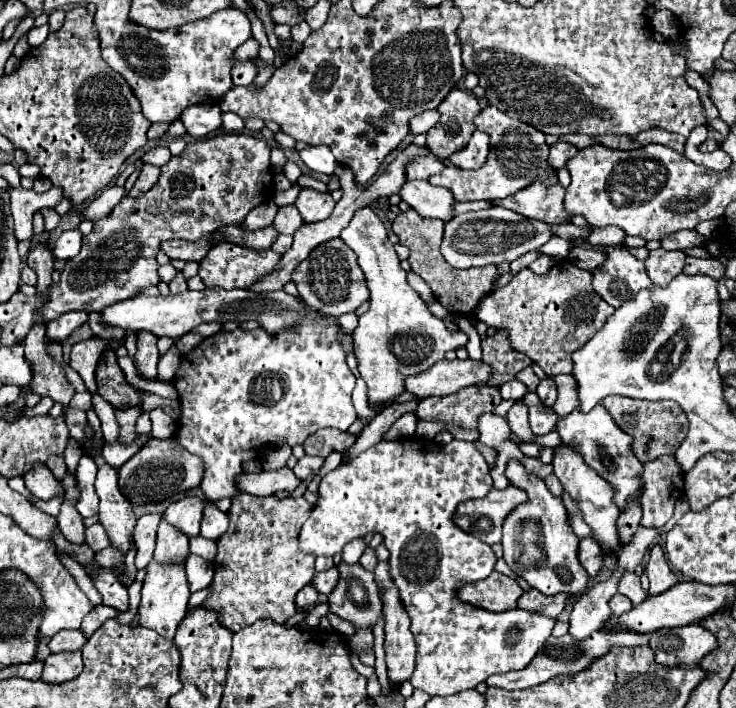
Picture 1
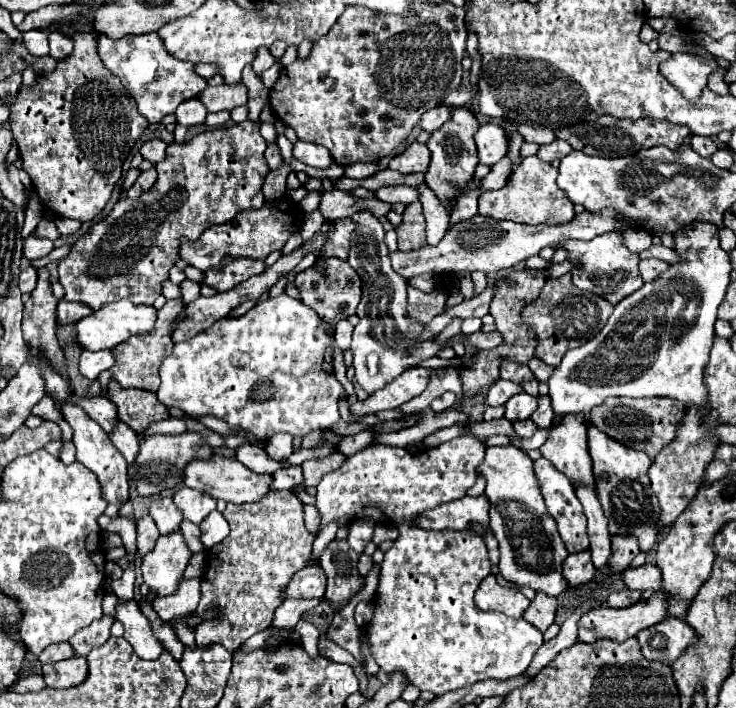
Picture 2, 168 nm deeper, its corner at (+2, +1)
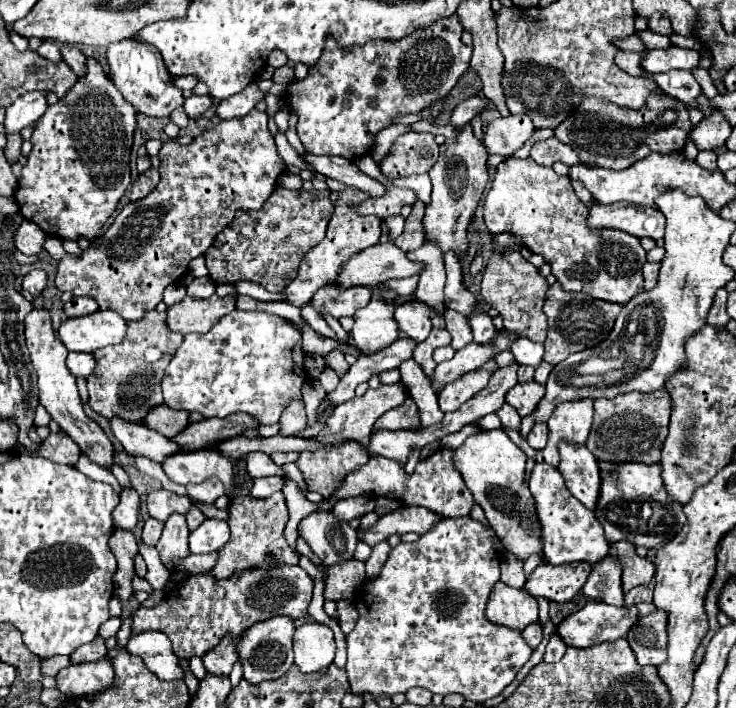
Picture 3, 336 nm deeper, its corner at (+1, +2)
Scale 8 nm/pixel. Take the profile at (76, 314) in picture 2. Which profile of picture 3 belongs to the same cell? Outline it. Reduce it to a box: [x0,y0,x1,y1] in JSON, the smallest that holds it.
[64,298,98,316]

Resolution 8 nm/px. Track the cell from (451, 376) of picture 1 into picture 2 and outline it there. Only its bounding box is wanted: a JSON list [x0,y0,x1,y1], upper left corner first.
[349,367,433,421]

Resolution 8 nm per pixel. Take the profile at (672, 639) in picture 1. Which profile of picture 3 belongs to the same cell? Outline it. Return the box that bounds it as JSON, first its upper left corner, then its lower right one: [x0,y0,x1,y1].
[626,610,668,666]

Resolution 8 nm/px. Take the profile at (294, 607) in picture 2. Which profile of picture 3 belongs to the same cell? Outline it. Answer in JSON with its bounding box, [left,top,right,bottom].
[238,616,296,684]

